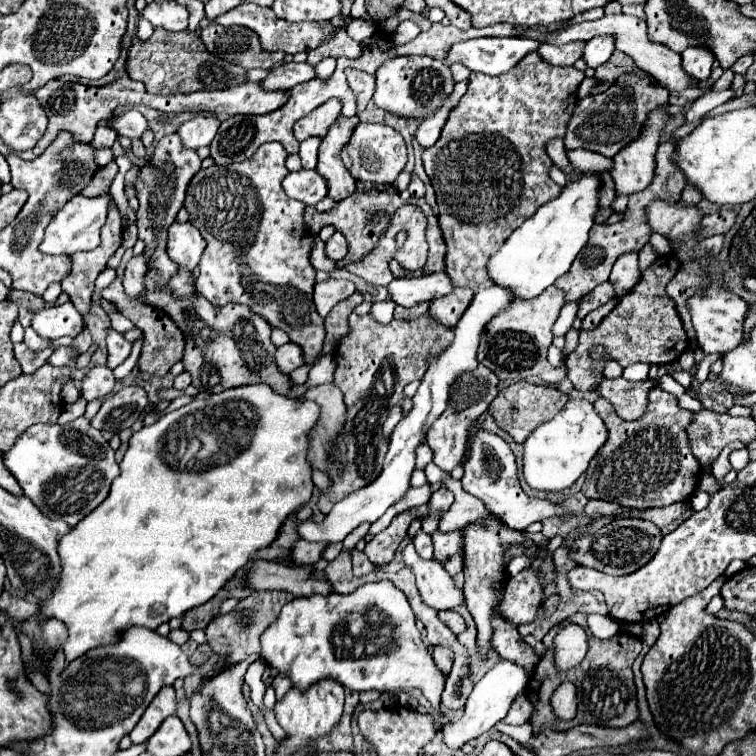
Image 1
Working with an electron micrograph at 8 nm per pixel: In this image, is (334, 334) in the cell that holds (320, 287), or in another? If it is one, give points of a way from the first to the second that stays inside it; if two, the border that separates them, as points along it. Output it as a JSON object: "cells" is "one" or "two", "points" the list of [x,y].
{"cells":"two","points":[[324,319],[335,304],[350,298],[351,294],[354,294],[356,291]]}

